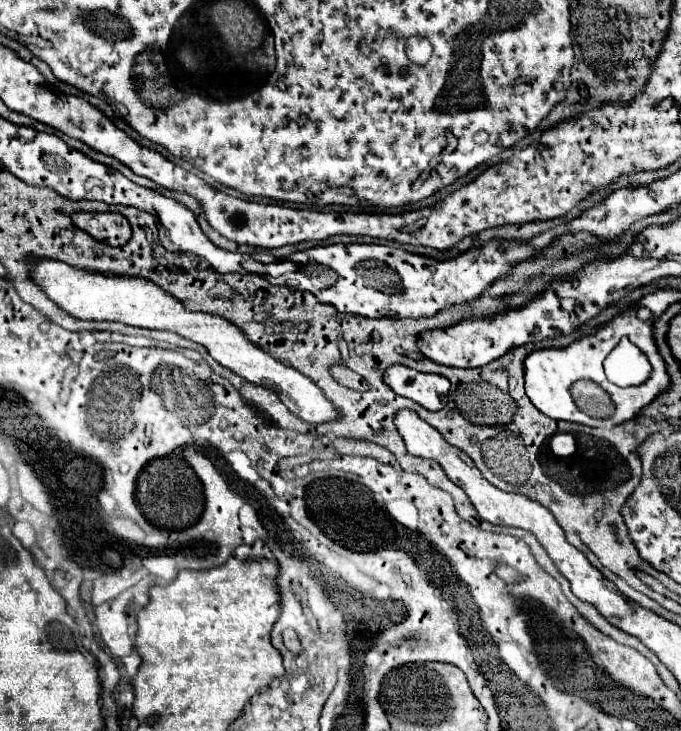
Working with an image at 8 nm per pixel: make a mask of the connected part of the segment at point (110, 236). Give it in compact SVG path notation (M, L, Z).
M76 211L72 213L72 221L76 227L92 235L94 239L108 243L108 245L124 245L128 243L132 229L130 223L124 215L120 213L86 213L86 211Z

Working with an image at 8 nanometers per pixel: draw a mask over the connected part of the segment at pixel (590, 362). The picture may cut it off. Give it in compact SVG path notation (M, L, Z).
M626 309L626 311L618 313L618 315L614 315L610 321L598 325L598 329L594 333L576 339L568 347L562 347L562 349L538 349L538 351L532 351L524 359L524 381L526 381L524 387L526 387L526 395L528 395L528 399L532 401L532 405L538 411L542 411L544 415L548 415L552 419L564 419L564 421L574 421L574 423L586 425L586 413L582 413L574 405L572 395L570 395L570 385L574 381L578 381L578 379L592 379L602 389L606 389L606 393L610 395L610 381L604 375L602 361L606 359L606 351L612 351L620 337L628 337L632 343L636 343L640 347L640 351L650 359L650 363L664 363L662 357L656 351L652 333L648 333L648 335L646 333L644 335L622 335L618 331L618 327L614 327L616 323L624 321L622 317L632 317L632 315L626 315L628 311L634 311L634 309Z

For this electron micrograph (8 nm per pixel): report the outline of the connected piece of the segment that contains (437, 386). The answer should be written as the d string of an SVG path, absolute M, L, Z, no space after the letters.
M392 365L384 371L384 383L406 399L416 401L428 411L438 411L444 407L450 391L450 381L442 375L420 373L406 365Z

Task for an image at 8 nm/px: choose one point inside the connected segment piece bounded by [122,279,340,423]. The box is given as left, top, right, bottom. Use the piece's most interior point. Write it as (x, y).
(150, 307)

